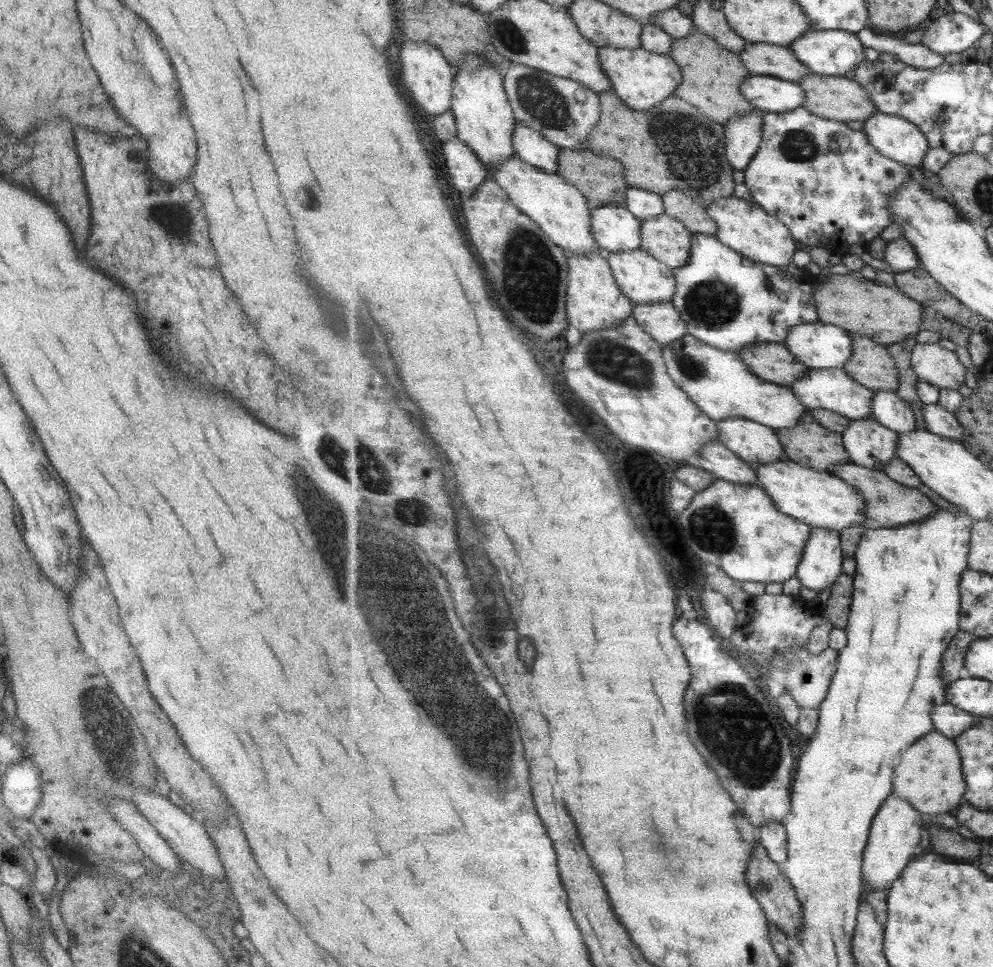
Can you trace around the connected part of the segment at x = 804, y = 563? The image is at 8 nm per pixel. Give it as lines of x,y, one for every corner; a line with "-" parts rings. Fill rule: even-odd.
814,529
810,540
806,542
797,578
805,588
817,593
824,588
833,588
834,582
843,573
845,558
840,532

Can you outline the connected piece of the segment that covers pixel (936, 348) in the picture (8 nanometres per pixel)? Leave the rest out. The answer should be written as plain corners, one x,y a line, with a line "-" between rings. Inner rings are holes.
917,343
911,356
912,367
921,380
940,389
957,389
965,382
965,366
955,351
947,350
938,343

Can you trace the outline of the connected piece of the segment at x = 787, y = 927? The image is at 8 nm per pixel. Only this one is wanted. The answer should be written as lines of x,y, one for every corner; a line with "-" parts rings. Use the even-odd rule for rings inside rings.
760,843
755,847
746,875
755,898
766,911
767,918
783,931
787,939
795,939
804,925
804,906
799,900
796,888
784,874
783,867
770,857
769,851

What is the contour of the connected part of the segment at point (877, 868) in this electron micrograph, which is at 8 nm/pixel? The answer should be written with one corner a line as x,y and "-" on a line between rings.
893,794
884,802
877,816
872,822
870,838
864,852
864,872
865,893
870,893
875,889
882,889
887,885
892,886
898,878
902,877
902,872
907,865
919,856
919,842
923,838
925,828
925,815
919,812
905,798

